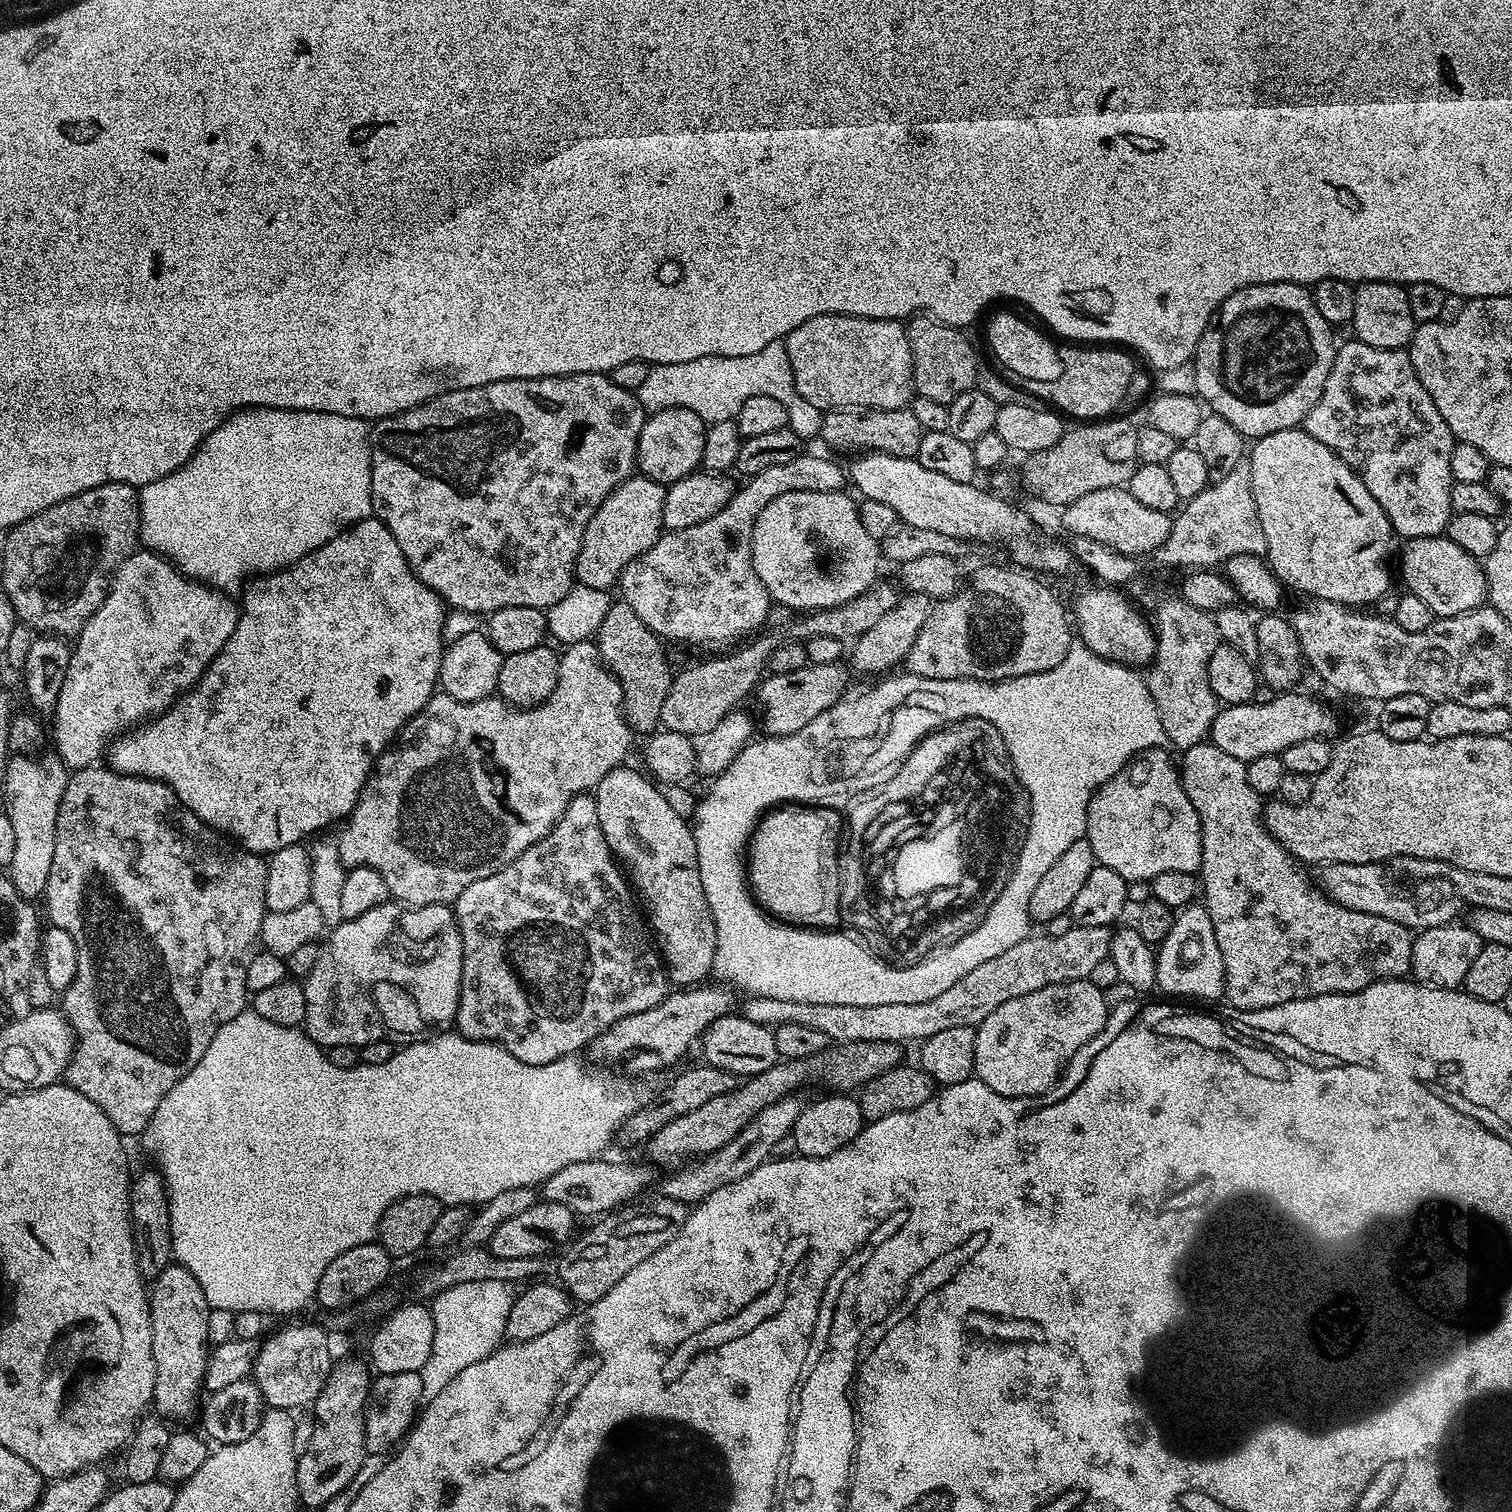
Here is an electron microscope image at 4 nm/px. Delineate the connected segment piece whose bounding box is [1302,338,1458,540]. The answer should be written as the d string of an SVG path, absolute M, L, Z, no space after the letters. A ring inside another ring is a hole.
M1349 338L1345 344L1341 343L1336 349L1336 357L1330 366L1330 378L1326 378L1322 398L1318 398L1318 402L1314 402L1314 410L1310 410L1310 414L1306 414L1302 427L1310 434L1310 438L1318 438L1318 442L1322 442L1322 446L1330 446L1330 450L1334 450L1338 454L1338 458L1342 458L1342 462L1346 462L1346 466L1350 466L1360 475L1366 490L1370 490L1370 494L1374 494L1378 506L1382 506L1386 518L1392 523L1393 533L1397 537L1404 536L1403 538L1413 540L1423 536L1439 536L1447 529L1448 522L1454 515L1450 506L1450 494L1454 483L1450 474L1450 454L1458 441L1453 436L1450 426L1446 426L1446 418L1442 418L1442 414L1438 414L1438 406L1434 406L1434 398L1430 398L1426 386L1422 386L1404 348L1379 348L1355 338Z

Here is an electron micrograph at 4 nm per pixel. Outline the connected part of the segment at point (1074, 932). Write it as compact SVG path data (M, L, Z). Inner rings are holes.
M1073 926L1067 934L1058 938L1047 934L1033 935L1031 938L1018 942L1018 946L1010 946L998 958L990 958L990 962L982 962L982 966L974 966L966 978L958 978L950 990L938 994L935 998L926 998L926 1002L886 1002L882 1006L842 1006L842 1002L790 1002L786 998L762 998L761 996L748 996L739 1005L738 1014L749 1022L775 1026L777 1024L796 1023L797 1026L807 1026L814 1030L822 1030L830 1042L837 1045L853 1044L854 1042L894 1042L901 1046L907 1046L911 1040L923 1042L934 1038L942 1030L951 1030L953 1026L966 1026L976 1028L1002 1002L1010 1002L1010 998L1022 998L1022 994L1034 994L1034 990L1042 990L1042 986L1054 986L1062 982L1074 982L1075 980L1087 980L1090 970L1097 962L1108 959L1110 942L1112 941L1113 929L1102 926Z

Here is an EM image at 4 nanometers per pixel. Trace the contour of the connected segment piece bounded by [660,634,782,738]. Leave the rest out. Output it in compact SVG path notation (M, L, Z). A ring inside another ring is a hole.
M764 635L749 639L741 652L704 660L701 664L692 664L689 668L682 669L681 672L679 669L672 677L666 702L662 702L661 725L669 732L699 738L714 730L714 726L718 726L718 722L722 722L722 718L726 718L726 714L730 714L734 708L741 707L745 703L743 700L751 692L753 695L757 691L765 675L770 654L774 654L774 650L778 650L782 643L781 637Z

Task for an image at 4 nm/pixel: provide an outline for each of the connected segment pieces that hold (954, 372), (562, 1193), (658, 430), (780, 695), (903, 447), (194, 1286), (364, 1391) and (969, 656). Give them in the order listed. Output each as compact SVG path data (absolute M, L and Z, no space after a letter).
M916 314L907 321L908 341L912 355L912 387L915 395L934 398L949 405L958 394L976 387L978 359L970 341L961 329L943 324L928 314Z
M608 1158L583 1160L582 1162L574 1162L570 1166L562 1166L562 1170L558 1170L552 1176L549 1176L547 1180L543 1181L543 1199L553 1200L562 1206L566 1206L571 1212L575 1212L577 1217L592 1216L591 1218L600 1218L609 1212L615 1212L618 1208L627 1205L629 1202L635 1201L639 1197L636 1196L639 1192L644 1192L651 1186L653 1168L651 1163L619 1164L616 1160L604 1159Z
M667 408L651 413L638 434L636 443L636 468L639 475L656 480L665 486L686 478L701 467L705 423L694 410Z
M840 662L809 663L802 670L794 670L794 674L769 675L758 688L760 704L764 707L763 731L765 728L768 736L794 736L798 730L806 726L806 722L814 722L818 714L830 710L830 706L841 703L843 696L840 695L848 684L849 676L846 668L844 673L842 665Z
M905 406L886 410L885 408L842 408L828 410L823 413L824 421L820 427L819 439L825 440L832 448L840 452L856 452L852 454L867 454L869 452L884 452L887 456L897 456L911 460L918 454L918 446L924 437L924 428L918 426L918 418L914 418L911 407Z
M169 1264L162 1274L151 1281L148 1313L152 1323L152 1353L156 1363L154 1408L169 1421L184 1420L192 1411L192 1415L197 1411L196 1395L202 1392L210 1355L209 1311L206 1294L202 1294L202 1286L198 1286L196 1273L186 1270L181 1264Z
M344 1360L341 1364L339 1361L314 1401L316 1429L308 1440L308 1449L299 1453L296 1462L296 1495L303 1507L305 1504L312 1510L319 1510L323 1504L330 1502L330 1498L346 1490L346 1486L350 1486L350 1478L365 1467L364 1408L368 1405L370 1368L361 1360Z
M1007 567L978 569L973 574L972 581L969 584L967 581L956 595L939 601L933 607L906 661L906 667L912 671L909 673L913 677L999 682L1013 680L1022 674L1029 676L1050 671L1062 662L1074 644L1074 632L1070 627L1069 617L1068 620L1064 617L1064 608L1060 605L1059 598L1046 585L1035 580L1038 579L1035 575Z

